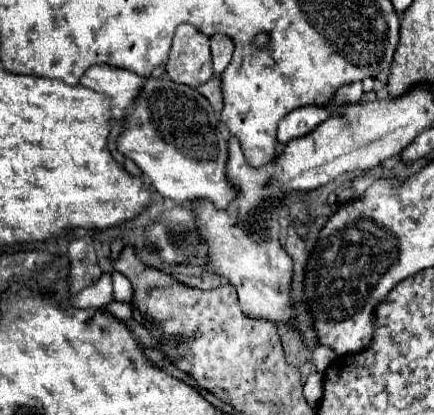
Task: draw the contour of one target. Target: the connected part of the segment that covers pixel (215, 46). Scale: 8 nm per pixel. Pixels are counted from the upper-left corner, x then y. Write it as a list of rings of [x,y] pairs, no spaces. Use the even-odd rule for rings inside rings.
[[[213,35],[213,37],[211,37],[213,71],[215,71],[217,77],[219,77],[219,75],[225,71],[225,67],[231,63],[233,51],[235,51],[235,45],[233,45],[231,37],[227,37],[227,35]]]

